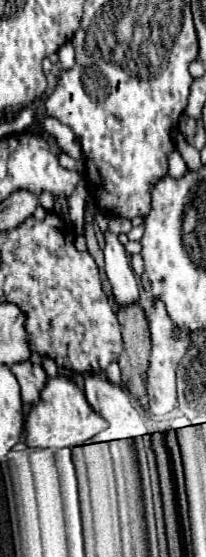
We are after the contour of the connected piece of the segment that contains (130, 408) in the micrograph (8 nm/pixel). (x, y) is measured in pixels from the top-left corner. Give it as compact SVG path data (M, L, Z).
M101 375L85 379L85 397L93 409L109 423L107 431L95 435L95 441L127 439L145 435L145 419L137 411L137 403L121 385L109 383Z

